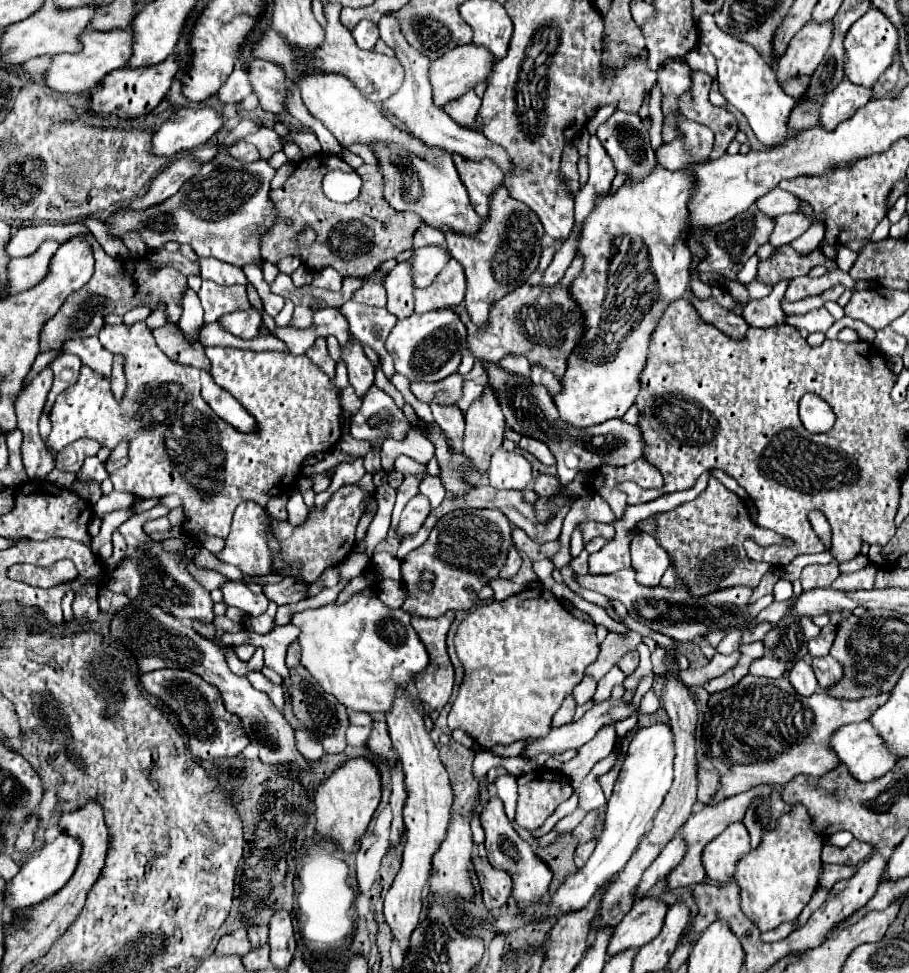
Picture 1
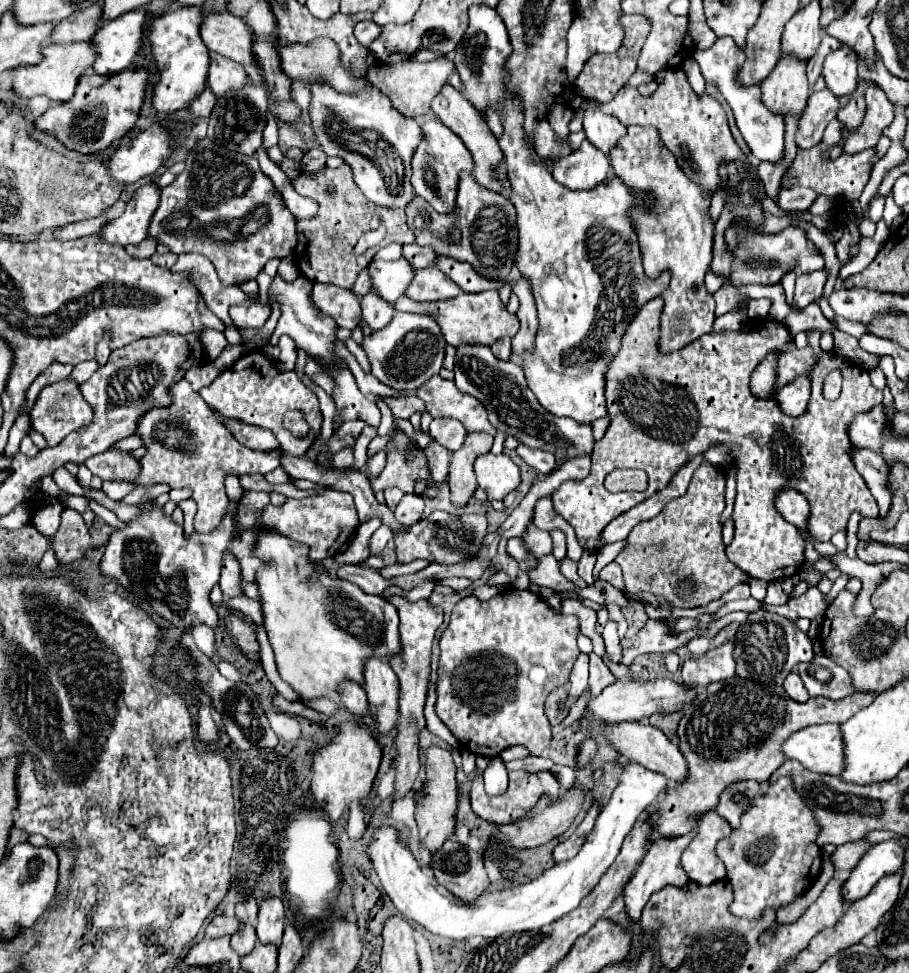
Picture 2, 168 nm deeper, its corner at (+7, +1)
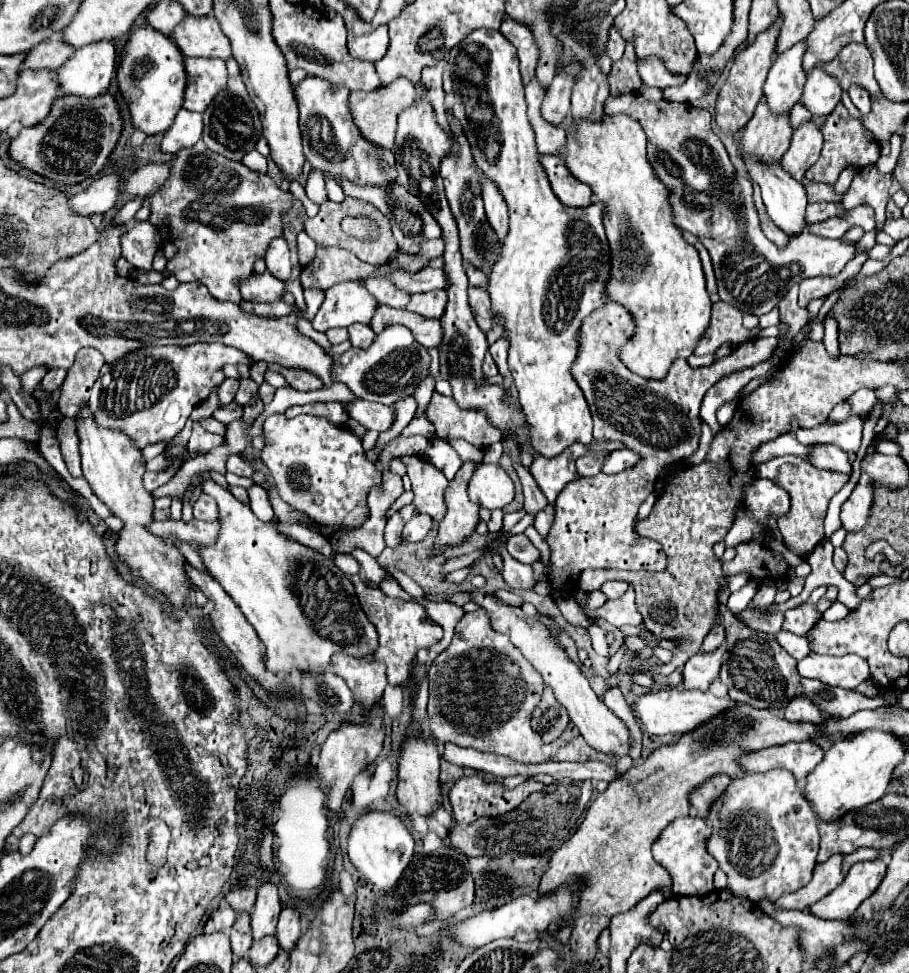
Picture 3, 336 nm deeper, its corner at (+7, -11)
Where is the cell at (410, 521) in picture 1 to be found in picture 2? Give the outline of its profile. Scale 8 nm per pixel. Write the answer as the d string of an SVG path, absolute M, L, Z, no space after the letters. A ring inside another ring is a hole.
M404 494L404 498L400 500L400 504L394 510L396 520L406 526L416 524L422 518L422 512L424 512L424 500L418 494Z

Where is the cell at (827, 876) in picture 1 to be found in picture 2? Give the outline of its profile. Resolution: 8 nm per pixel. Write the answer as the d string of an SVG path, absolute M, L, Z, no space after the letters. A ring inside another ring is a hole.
M864 840L842 844L834 850L834 854L830 854L830 862L836 870L850 872L850 868L856 868L856 864L860 862L860 856L864 856L864 852L868 852L868 848L870 846Z

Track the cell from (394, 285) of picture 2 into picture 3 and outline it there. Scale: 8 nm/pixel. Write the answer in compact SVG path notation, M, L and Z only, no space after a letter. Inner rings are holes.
M348 280L326 290L324 302L312 320L312 328L326 332L330 328L348 328L354 322L368 324L378 302L358 280Z

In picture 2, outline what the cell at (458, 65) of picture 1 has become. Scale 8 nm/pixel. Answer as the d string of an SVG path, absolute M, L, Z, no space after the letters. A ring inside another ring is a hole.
M438 56L430 62L418 62L414 58L408 58L394 64L380 64L376 68L368 68L368 80L372 82L372 86L382 90L404 116L416 118L416 116L424 116L430 110L430 104L436 98L436 92L440 92L440 88L448 84L448 76L454 72L456 72L456 66L448 56Z

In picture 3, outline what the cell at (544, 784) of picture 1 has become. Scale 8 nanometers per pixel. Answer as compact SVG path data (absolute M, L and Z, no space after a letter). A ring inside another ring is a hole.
M464 776L460 778L448 792L448 800L450 800L450 806L452 806L452 812L454 812L454 818L460 822L460 824L470 824L474 822L476 818L480 816L486 816L486 818L496 818L504 812L510 812L514 810L522 800L526 800L532 792L540 792L544 788L542 782L524 782L516 788L506 788L502 786L500 780L484 780L482 776Z

